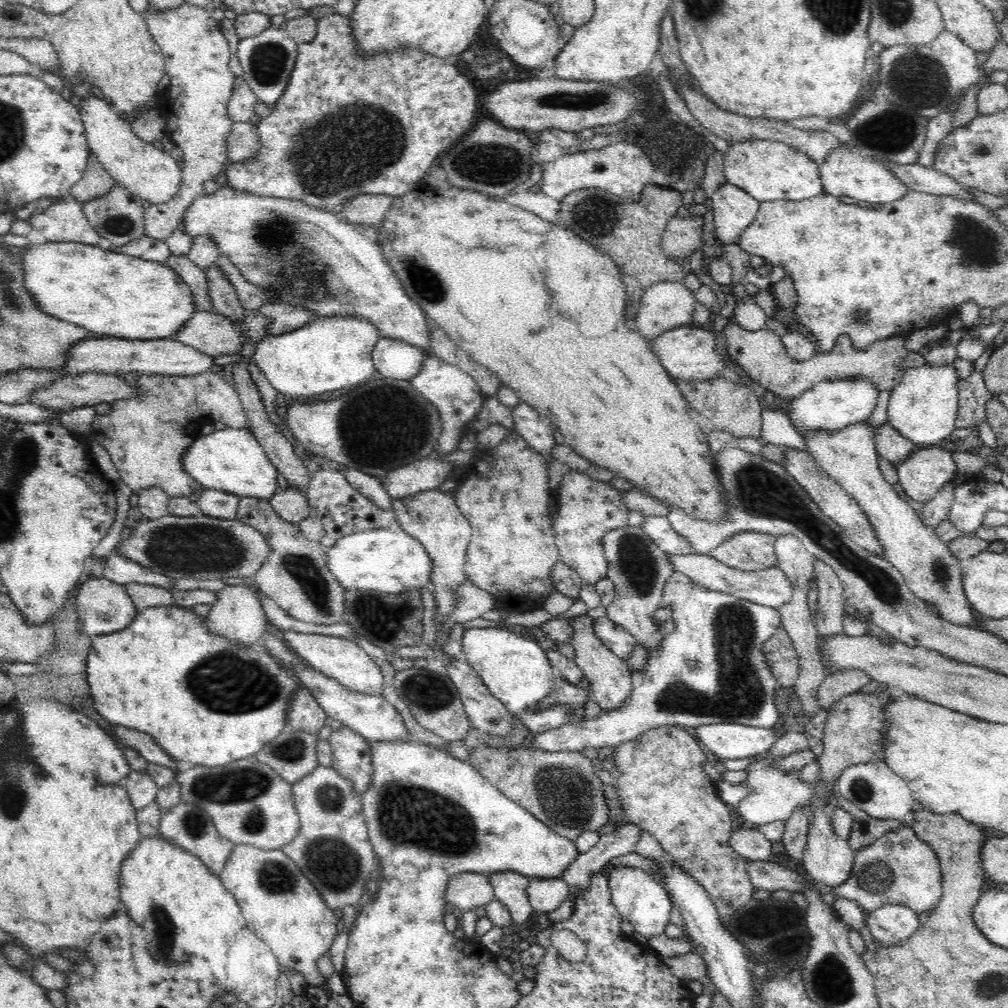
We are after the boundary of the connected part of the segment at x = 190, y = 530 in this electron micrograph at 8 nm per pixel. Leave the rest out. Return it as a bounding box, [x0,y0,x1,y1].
[114,514,273,580]

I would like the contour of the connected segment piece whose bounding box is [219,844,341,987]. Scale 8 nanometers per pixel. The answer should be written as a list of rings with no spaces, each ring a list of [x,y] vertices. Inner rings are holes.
[[[235,844],[219,878],[226,890],[236,898],[247,929],[254,932],[273,951],[279,963],[302,974],[308,985],[324,986],[326,978],[317,968],[318,959],[332,947],[340,932],[341,918],[338,913],[328,909],[320,893],[299,866],[282,849],[264,850],[249,844]]]

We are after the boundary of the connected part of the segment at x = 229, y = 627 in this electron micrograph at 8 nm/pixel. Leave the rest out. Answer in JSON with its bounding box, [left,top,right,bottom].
[205,585,267,646]

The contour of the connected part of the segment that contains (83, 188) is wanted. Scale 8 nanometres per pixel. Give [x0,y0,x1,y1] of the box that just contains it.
[68,154,116,204]

